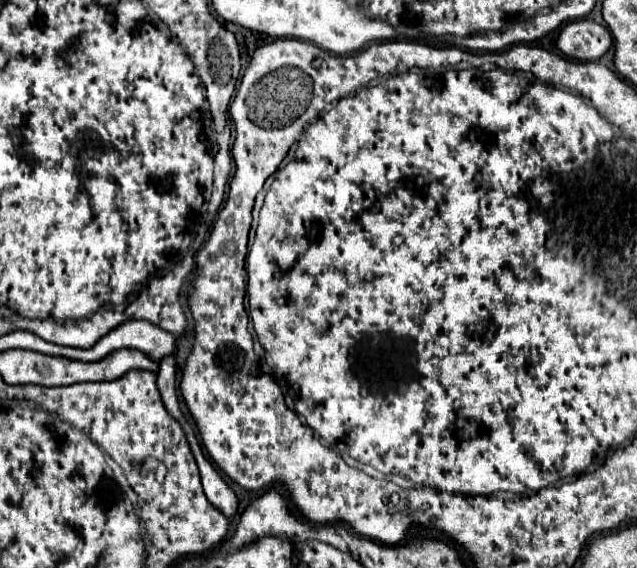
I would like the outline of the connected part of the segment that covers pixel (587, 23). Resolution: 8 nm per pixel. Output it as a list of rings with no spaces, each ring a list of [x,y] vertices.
[[[573,20],[561,30],[557,46],[575,60],[599,60],[611,46],[611,34],[593,20]]]

